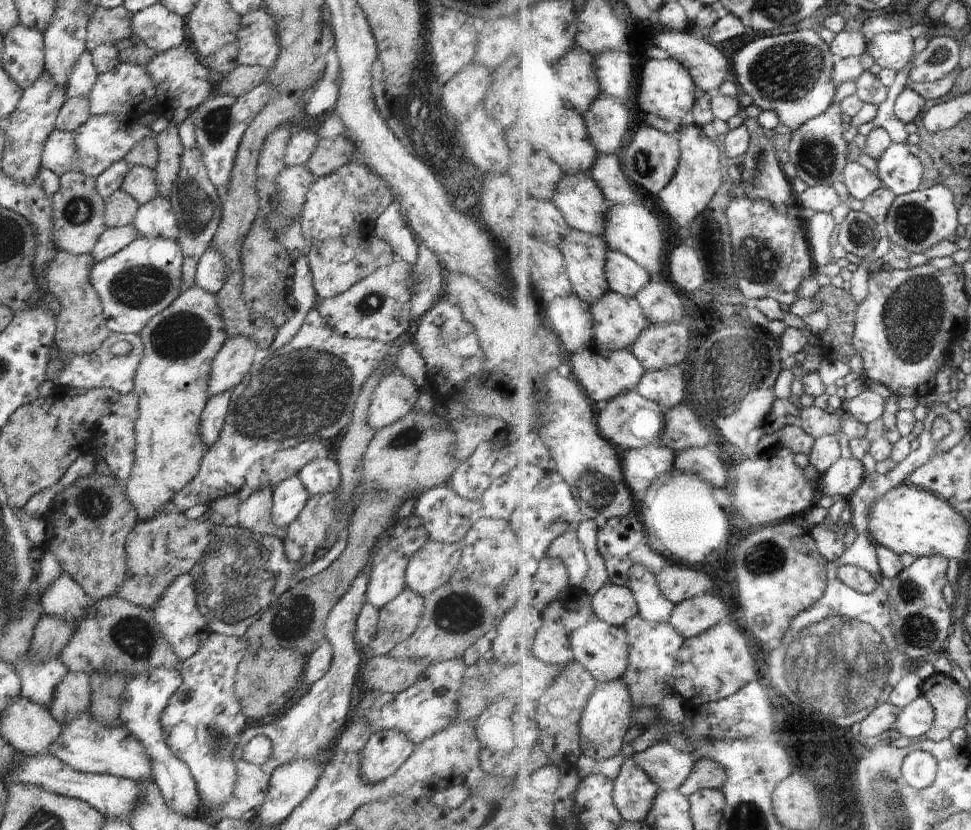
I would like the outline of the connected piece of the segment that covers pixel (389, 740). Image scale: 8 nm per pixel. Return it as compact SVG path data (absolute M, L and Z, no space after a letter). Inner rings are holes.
M396 730L372 733L364 750L360 752L362 780L366 784L376 784L377 781L392 776L410 758L414 749L412 740Z

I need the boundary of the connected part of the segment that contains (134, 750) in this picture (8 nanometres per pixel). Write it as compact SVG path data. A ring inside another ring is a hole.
M82 712L80 716L61 726L60 736L56 742L52 742L50 752L70 768L84 773L116 775L139 783L153 780L152 760L148 758L148 752L144 750L140 740L123 726L108 728L89 712Z

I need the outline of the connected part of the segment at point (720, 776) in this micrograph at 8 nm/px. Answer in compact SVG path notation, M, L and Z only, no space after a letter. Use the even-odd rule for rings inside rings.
M712 758L700 759L700 762L696 764L696 770L694 774L690 776L690 780L682 786L680 792L684 792L685 795L691 796L695 792L708 789L722 789L728 782L728 772L724 766L720 766L716 760Z

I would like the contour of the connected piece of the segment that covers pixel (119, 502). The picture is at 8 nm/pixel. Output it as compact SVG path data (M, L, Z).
M95 472L76 480L57 494L52 502L60 510L54 514L54 536L48 551L56 556L60 568L75 580L93 601L116 597L126 580L126 538L136 528L138 516L125 495L125 484Z

